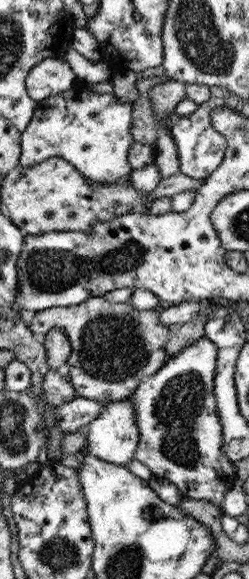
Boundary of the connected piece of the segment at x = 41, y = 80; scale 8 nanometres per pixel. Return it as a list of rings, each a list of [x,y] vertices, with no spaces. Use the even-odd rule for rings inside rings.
[[[60,60],[41,61],[32,66],[25,76],[24,85],[27,95],[34,101],[59,93],[68,95],[80,86],[75,73]]]

